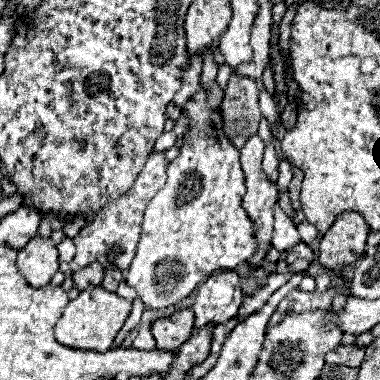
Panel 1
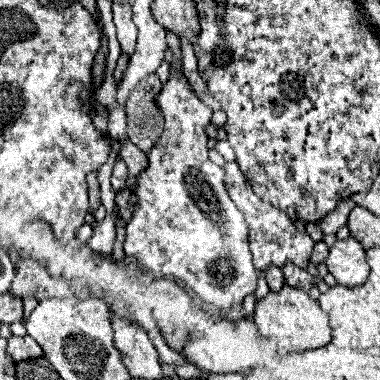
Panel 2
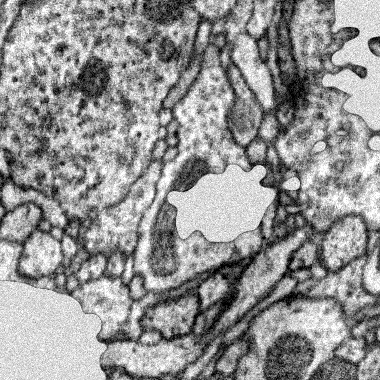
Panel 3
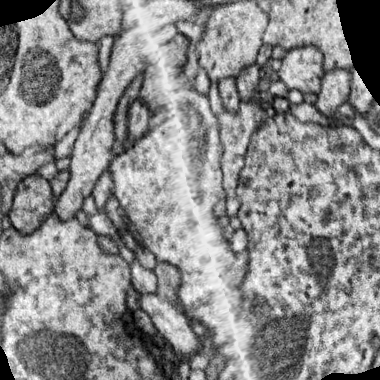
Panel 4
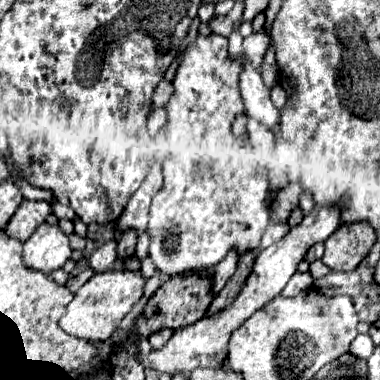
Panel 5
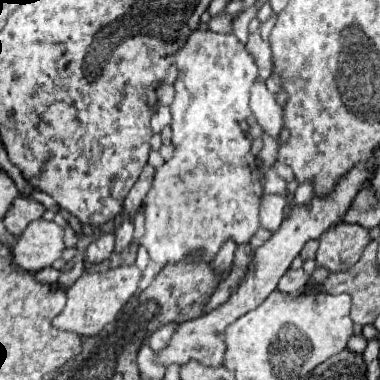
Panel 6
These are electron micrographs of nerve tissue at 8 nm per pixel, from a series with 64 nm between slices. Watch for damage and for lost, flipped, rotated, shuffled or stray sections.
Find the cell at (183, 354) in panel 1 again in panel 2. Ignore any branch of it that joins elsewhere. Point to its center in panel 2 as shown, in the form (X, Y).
(174, 332)

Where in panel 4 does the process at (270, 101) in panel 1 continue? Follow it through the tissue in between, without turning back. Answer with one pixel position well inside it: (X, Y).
(143, 279)

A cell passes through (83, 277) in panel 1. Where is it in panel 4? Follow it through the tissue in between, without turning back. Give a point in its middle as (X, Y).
(246, 81)

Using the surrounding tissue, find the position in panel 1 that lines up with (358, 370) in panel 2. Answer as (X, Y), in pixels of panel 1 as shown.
(28, 365)

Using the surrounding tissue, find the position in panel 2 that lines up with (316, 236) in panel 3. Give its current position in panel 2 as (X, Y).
(69, 243)

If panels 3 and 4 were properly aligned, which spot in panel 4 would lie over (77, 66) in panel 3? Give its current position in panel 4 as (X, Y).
(339, 256)

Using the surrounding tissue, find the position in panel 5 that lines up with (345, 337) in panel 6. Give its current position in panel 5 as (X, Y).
(351, 338)

